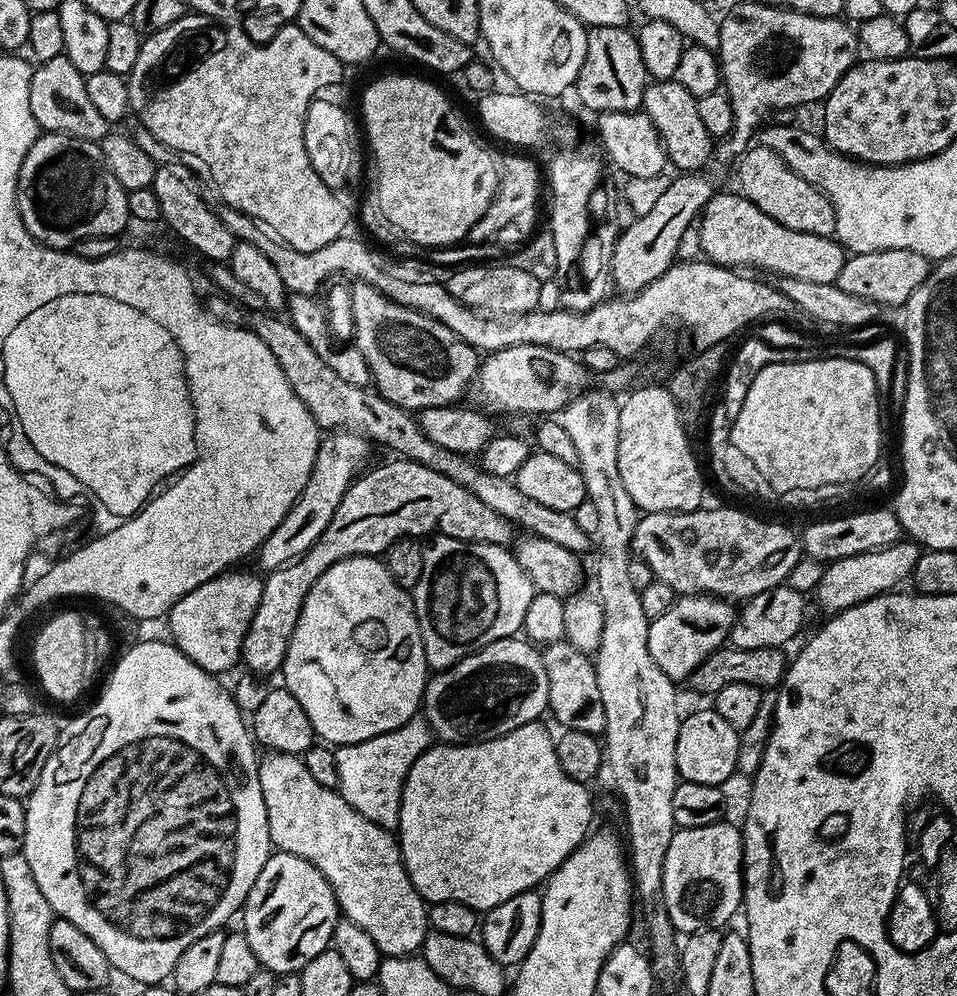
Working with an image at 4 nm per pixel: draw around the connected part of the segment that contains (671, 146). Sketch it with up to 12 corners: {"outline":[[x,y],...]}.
{"outline":[[652,80],[642,110],[668,164],[691,174],[714,156],[696,97]]}

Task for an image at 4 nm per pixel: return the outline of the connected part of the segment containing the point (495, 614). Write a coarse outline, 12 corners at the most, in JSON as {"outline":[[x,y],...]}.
{"outline":[[439,534],[414,603],[429,669],[523,629],[507,547]]}

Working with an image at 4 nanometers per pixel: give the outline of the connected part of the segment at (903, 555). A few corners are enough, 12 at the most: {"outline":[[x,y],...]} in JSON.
{"outline":[[897,544],[825,567],[814,599],[835,614],[899,589],[921,545]]}

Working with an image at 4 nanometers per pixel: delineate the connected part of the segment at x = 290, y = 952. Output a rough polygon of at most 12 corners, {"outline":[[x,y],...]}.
{"outline":[[276,850],[242,909],[273,974],[332,942],[338,905],[310,862]]}

